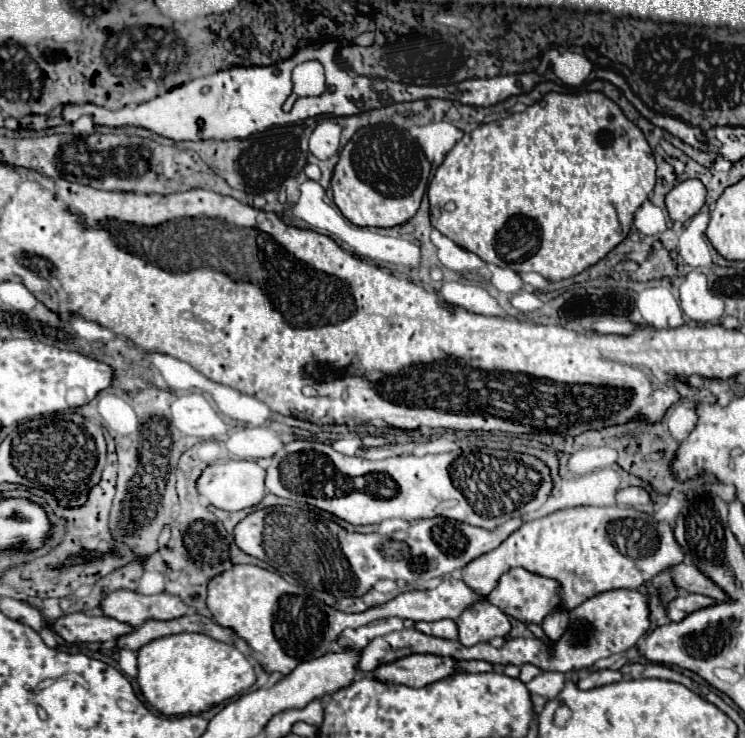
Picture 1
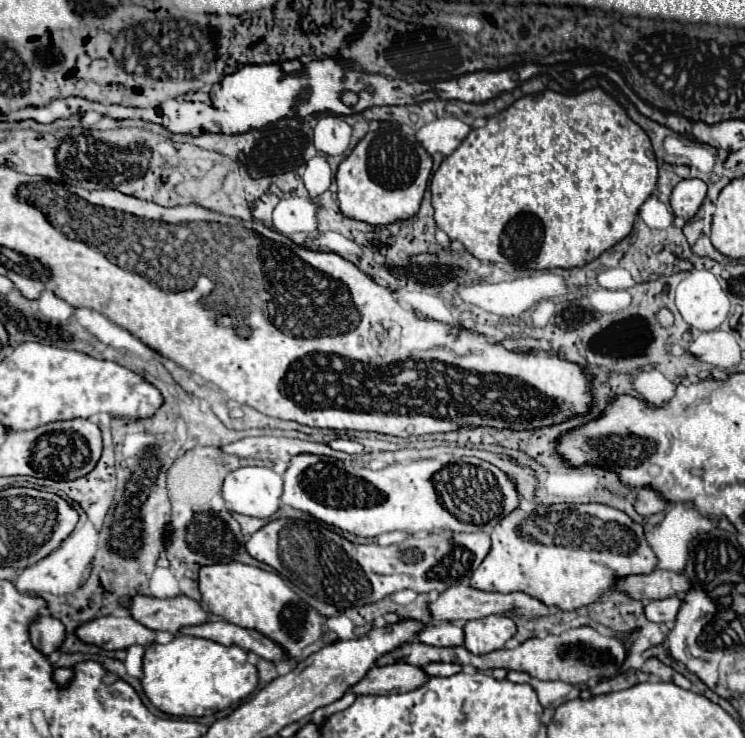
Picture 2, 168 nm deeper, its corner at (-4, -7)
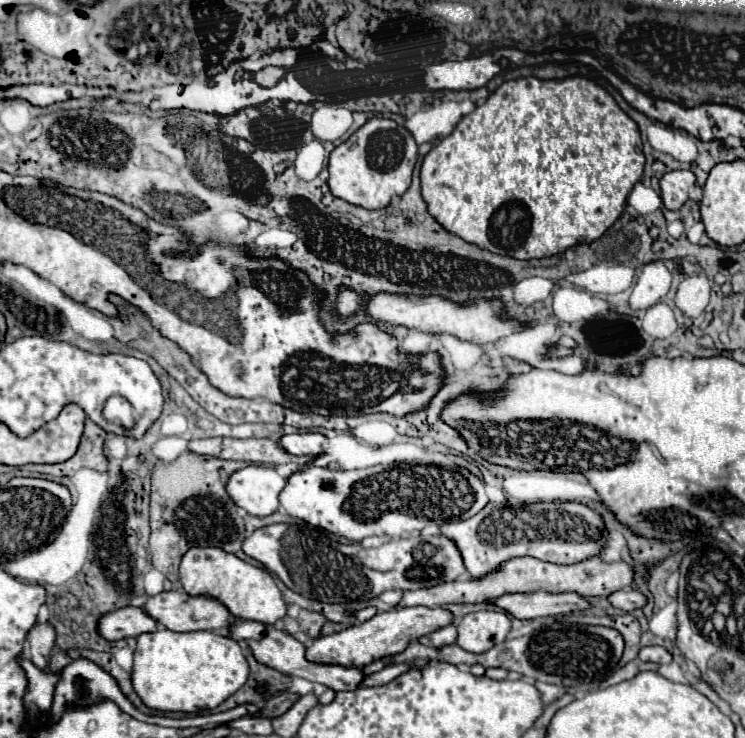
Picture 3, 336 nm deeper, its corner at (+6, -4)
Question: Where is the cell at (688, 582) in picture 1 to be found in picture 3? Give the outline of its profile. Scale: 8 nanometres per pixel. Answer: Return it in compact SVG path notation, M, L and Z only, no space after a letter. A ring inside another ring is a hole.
M516 556L506 562L502 562L494 572L482 576L482 578L468 578L468 580L454 580L454 582L444 582L440 586L432 588L422 588L422 590L408 590L402 592L402 598L398 602L398 608L402 606L446 606L452 602L468 602L468 604L480 604L486 600L496 600L502 594L516 594L516 592L536 592L536 590L546 590L552 594L558 592L576 592L584 594L586 598L590 596L602 596L606 598L608 594L630 588L634 570L626 562L614 562L614 564L604 564L598 558L586 558L582 562L570 564L570 566L558 566L550 562L542 562L532 556Z

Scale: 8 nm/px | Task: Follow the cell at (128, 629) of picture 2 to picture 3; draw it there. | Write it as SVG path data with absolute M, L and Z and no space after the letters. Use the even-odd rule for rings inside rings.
M128 606L124 610L116 610L100 618L98 630L106 640L122 640L128 636L136 638L142 632L154 632L158 630L158 622L148 616L142 608Z

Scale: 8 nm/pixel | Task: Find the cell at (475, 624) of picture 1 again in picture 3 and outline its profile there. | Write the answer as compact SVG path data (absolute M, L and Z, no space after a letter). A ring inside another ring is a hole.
M480 610L460 620L456 644L468 652L480 654L500 644L508 632L510 632L510 618L506 612Z

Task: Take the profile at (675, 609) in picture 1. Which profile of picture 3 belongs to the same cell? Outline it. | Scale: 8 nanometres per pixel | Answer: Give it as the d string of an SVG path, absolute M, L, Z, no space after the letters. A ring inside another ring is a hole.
M616 590L608 596L608 602L624 612L632 612L632 610L642 608L646 604L646 596L636 590Z

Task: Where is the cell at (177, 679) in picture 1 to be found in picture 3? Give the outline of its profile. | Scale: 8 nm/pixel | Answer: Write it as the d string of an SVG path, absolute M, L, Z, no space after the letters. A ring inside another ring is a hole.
M160 628L138 636L132 684L142 702L160 712L214 710L248 680L248 662L236 640L210 630L172 632Z

